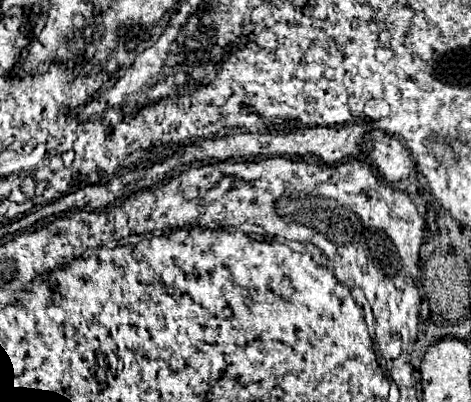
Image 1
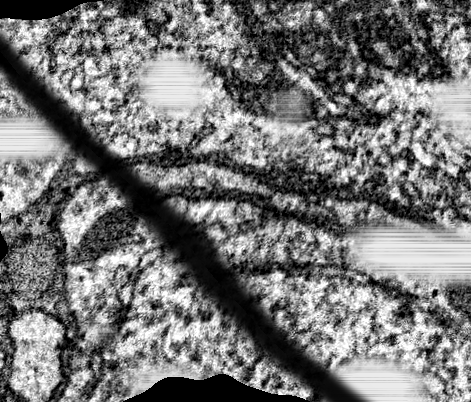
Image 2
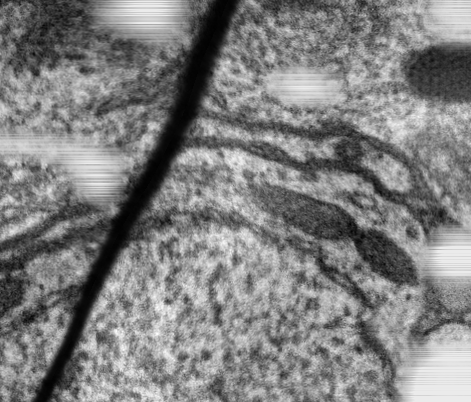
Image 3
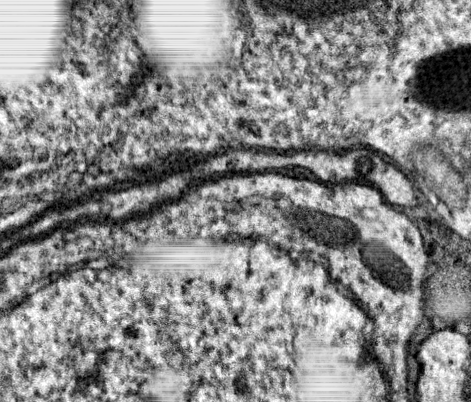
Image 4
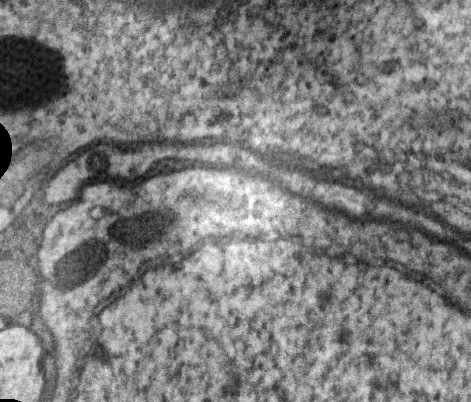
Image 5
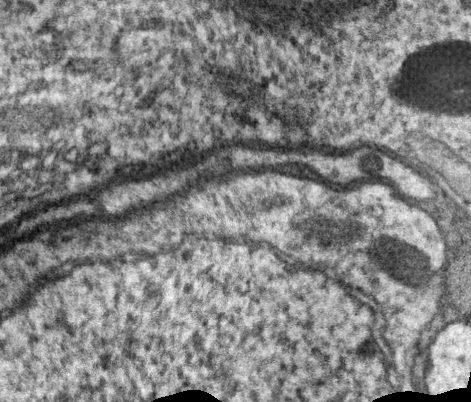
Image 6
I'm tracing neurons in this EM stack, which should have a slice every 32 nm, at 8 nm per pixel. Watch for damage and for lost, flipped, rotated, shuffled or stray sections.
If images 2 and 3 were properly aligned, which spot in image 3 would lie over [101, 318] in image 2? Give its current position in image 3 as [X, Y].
[385, 332]

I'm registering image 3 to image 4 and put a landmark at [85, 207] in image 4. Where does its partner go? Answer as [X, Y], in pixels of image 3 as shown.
[106, 214]

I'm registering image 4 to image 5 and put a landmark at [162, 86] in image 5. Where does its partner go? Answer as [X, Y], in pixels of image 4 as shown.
[307, 97]

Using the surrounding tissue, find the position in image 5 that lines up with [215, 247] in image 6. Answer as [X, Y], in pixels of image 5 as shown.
[267, 247]

